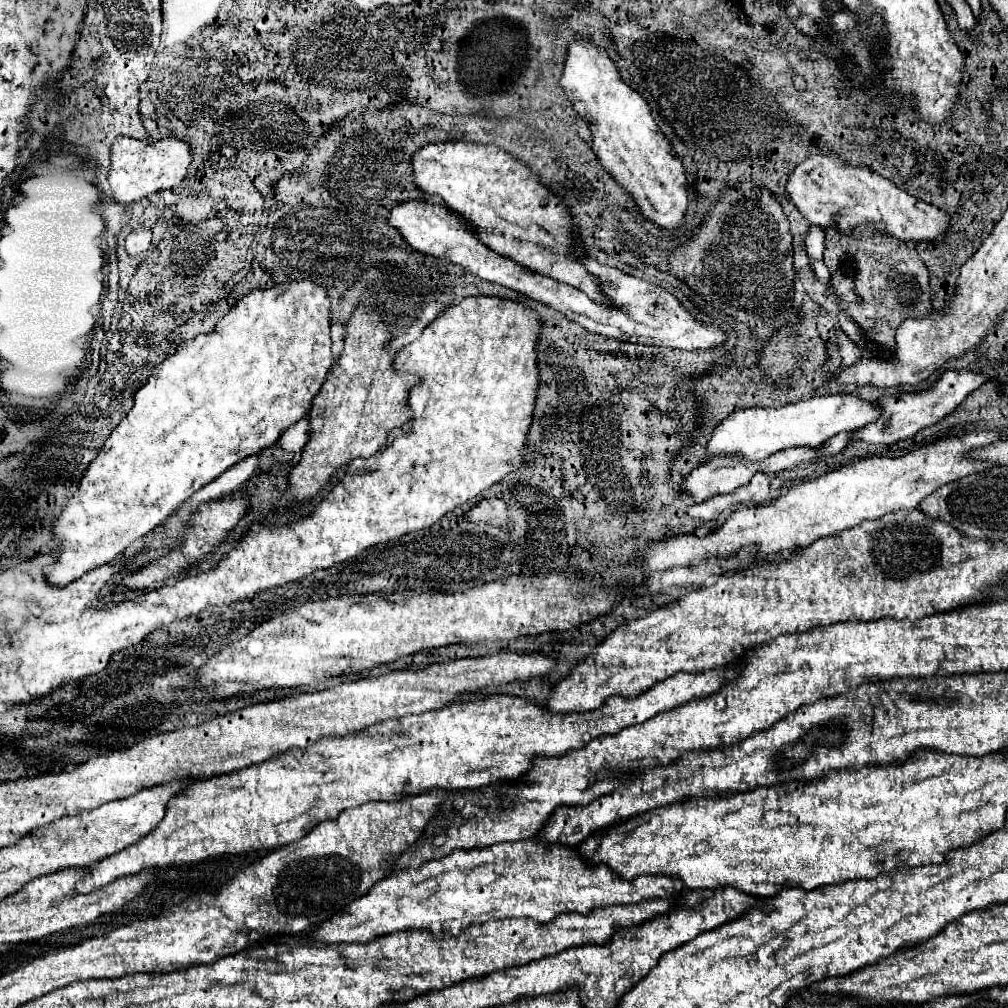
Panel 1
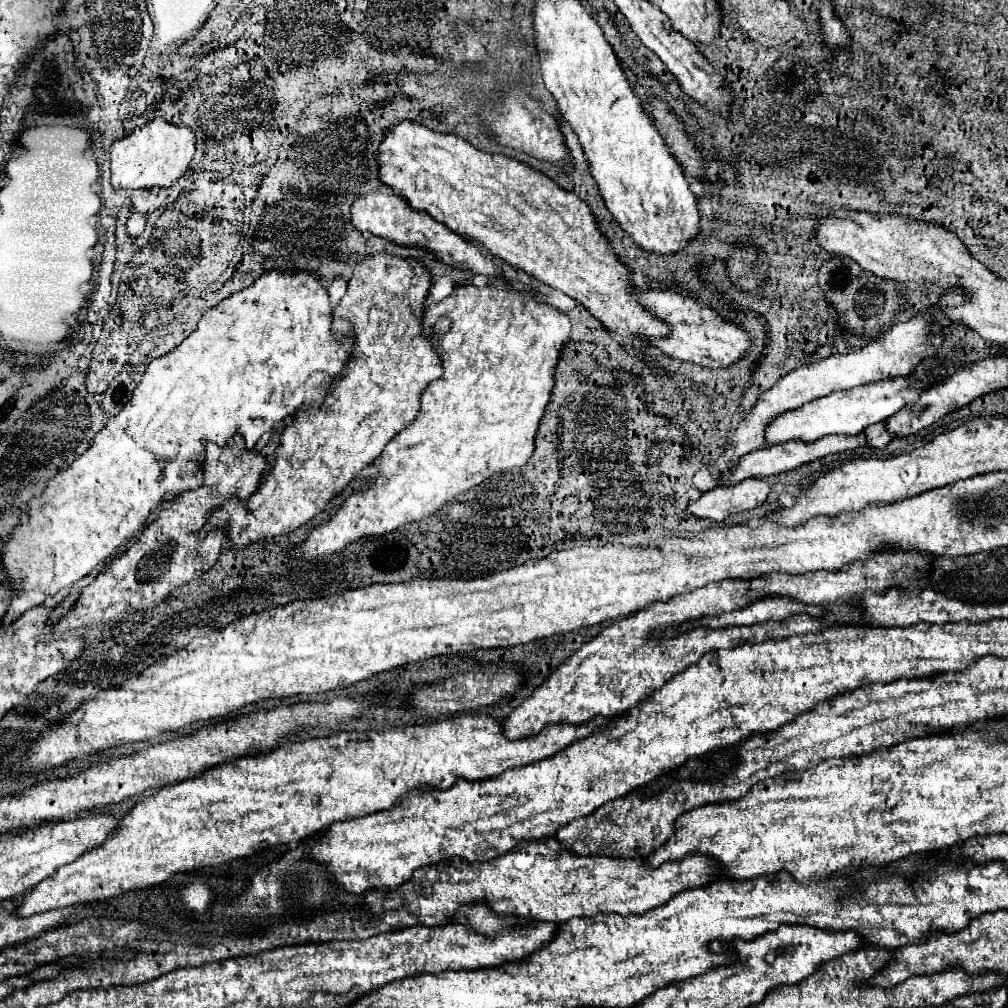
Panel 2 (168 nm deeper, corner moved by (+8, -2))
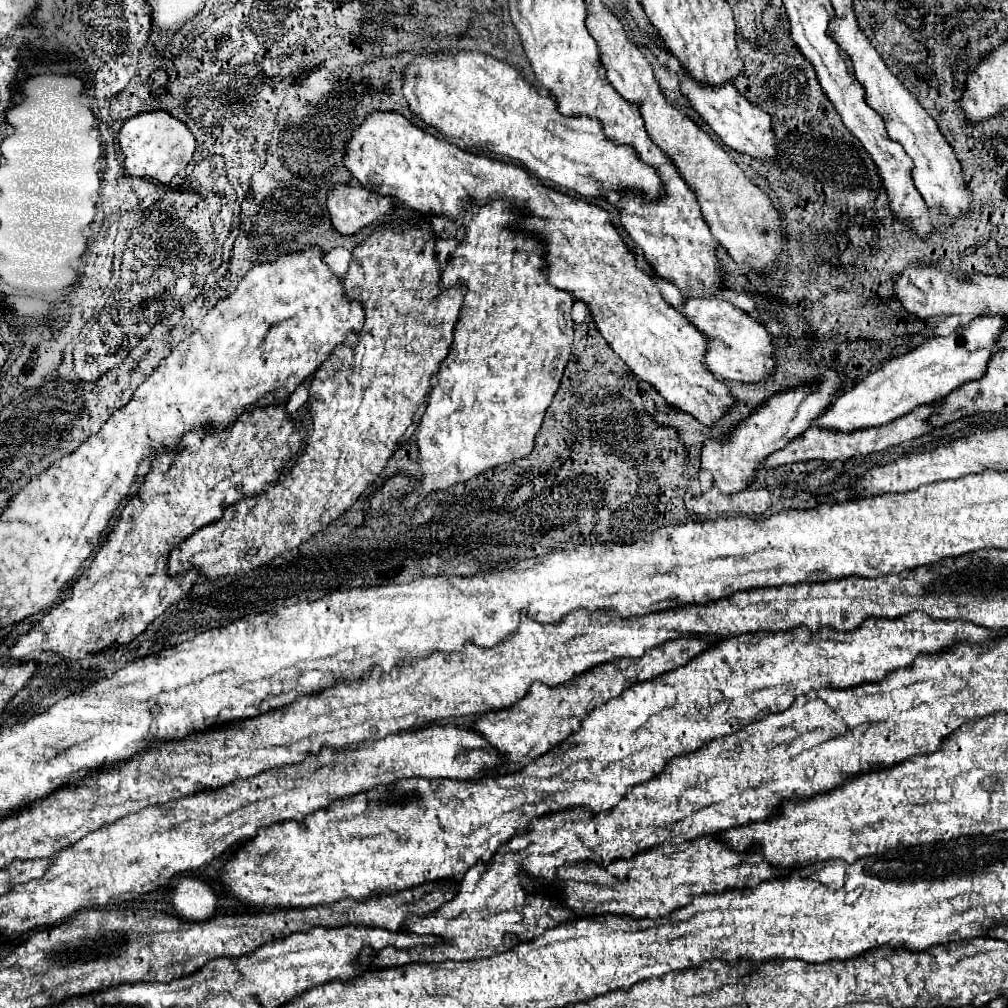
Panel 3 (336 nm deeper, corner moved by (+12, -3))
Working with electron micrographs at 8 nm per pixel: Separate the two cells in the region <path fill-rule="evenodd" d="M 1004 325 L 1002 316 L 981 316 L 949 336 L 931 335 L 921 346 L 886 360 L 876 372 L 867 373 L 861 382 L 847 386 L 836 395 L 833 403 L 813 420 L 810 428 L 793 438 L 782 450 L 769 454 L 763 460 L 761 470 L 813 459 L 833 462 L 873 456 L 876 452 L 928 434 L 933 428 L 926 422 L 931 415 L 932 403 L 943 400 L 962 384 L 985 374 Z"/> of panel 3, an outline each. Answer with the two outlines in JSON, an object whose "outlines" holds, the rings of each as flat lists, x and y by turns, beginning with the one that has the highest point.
{"outlines":[[[985,315,973,320,969,326,957,328,949,336,931,335,921,346,886,360,876,372,867,373,866,378,858,384,847,386,813,420,812,425,849,434,855,430,886,426,917,407,943,400,962,384,985,374,1004,325,1002,316]],[[923,405,901,418,892,420,886,426,855,430,855,432,849,434,836,432,836,430,825,430,825,428,812,425,805,432,799,434,797,438,793,438,792,442,788,442,782,450,769,454,763,460,761,470,776,469,781,466,792,465,806,460,811,461,813,459,833,462,834,460,847,461,851,457,873,456,876,452,881,452,931,432,933,427,929,426,928,422,926,422,926,418,930,418,931,411,932,405]]]}

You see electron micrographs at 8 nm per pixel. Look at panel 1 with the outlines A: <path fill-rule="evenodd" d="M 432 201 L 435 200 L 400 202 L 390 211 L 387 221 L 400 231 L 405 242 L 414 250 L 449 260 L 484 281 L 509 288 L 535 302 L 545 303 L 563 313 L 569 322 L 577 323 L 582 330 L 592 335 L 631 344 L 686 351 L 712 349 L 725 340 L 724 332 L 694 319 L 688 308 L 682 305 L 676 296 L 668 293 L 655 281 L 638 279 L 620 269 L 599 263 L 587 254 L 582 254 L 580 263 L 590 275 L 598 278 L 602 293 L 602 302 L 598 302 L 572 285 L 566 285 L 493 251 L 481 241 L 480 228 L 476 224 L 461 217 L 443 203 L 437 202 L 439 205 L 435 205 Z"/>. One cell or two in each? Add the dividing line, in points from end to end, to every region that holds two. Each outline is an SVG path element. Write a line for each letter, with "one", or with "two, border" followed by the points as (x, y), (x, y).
A: one

